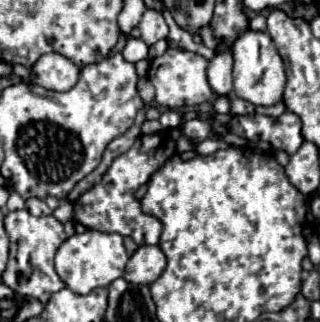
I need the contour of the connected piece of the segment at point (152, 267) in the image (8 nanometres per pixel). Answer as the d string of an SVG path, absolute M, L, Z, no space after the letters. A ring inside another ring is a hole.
M143 245L131 255L123 279L133 285L151 285L163 273L165 265L167 259L157 245Z

